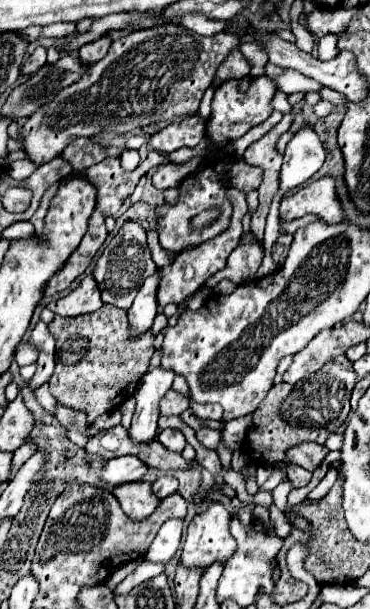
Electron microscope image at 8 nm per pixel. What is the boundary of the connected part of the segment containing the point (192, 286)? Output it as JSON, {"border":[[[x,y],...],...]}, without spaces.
{"border":[[[230,187],[230,189],[228,189],[228,195],[230,195],[232,205],[234,205],[234,215],[232,215],[232,221],[230,221],[228,231],[220,233],[218,237],[214,237],[214,239],[210,239],[210,241],[204,241],[202,245],[198,245],[198,247],[194,247],[194,249],[186,249],[186,251],[182,251],[182,253],[178,253],[172,265],[160,269],[158,295],[156,295],[158,307],[166,307],[168,303],[176,303],[176,305],[178,305],[180,301],[184,301],[186,297],[190,297],[192,293],[196,293],[196,289],[202,287],[208,277],[212,277],[216,271],[224,269],[224,263],[226,263],[228,255],[230,255],[230,253],[236,249],[236,245],[240,243],[240,237],[242,237],[242,217],[248,213],[246,193]]]}

